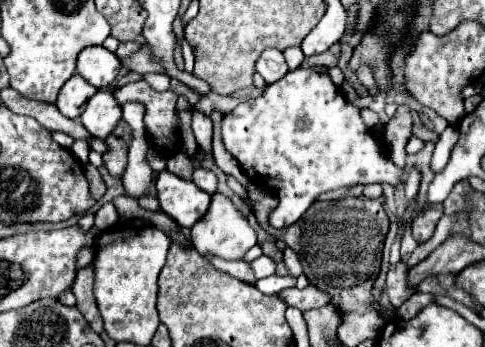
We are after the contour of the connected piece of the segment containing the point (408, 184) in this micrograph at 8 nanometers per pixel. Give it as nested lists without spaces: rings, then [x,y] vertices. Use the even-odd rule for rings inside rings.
[[[413,169],[405,182],[405,196],[407,201],[411,201],[418,193],[419,185],[420,185],[420,173]]]

